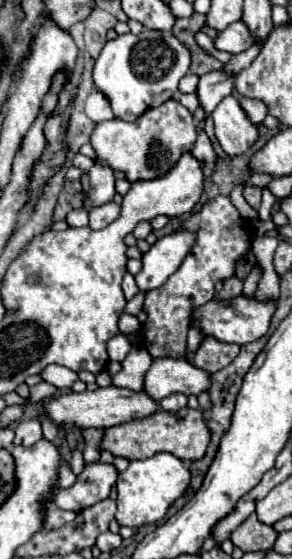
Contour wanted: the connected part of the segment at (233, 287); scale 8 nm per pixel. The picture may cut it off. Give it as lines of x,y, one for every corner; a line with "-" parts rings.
233,276
223,282
223,290
219,294
215,294
215,300
233,300
233,298
241,296
241,290
243,290
243,282
237,276

